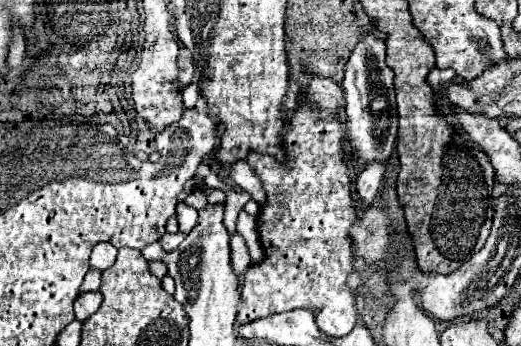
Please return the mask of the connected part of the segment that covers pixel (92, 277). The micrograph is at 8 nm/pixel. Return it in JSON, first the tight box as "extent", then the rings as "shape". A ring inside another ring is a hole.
{"extent":[82,268,102,292],"shape":[[[90,268],[86,278],[84,278],[84,286],[82,286],[82,292],[88,292],[88,290],[98,290],[100,284],[102,284],[102,270],[96,270],[96,268]]]}

